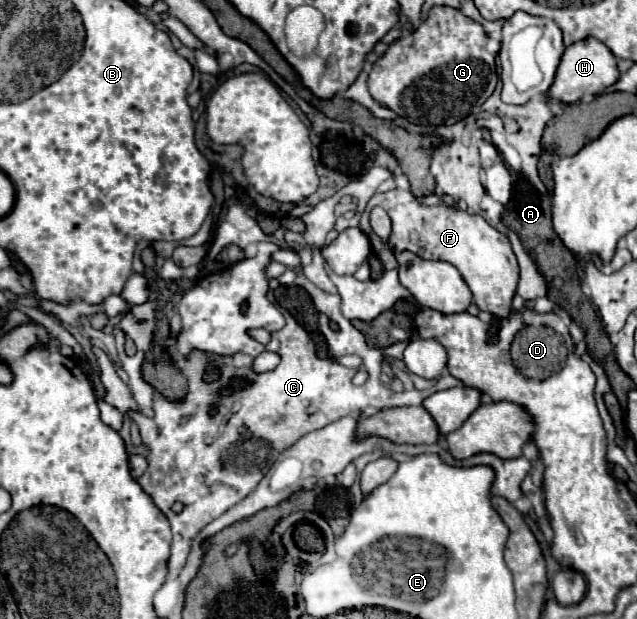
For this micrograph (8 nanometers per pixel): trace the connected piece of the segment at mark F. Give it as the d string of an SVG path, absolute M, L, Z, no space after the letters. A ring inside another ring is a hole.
M393 189L387 193L377 193L367 203L367 209L361 215L359 225L371 239L371 247L377 253L377 257L383 261L385 269L397 269L395 255L399 251L411 251L421 259L427 261L447 261L459 269L465 283L469 285L473 293L473 301L479 305L481 311L491 311L495 317L505 319L511 311L511 299L517 289L519 281L519 269L517 269L517 257L509 245L509 239L491 227L485 217L471 215L457 205L421 205L421 201L405 189ZM373 207L383 207L391 221L393 231L389 243L383 245L381 237L377 237L369 227L369 213Z

